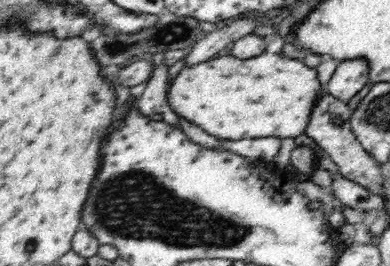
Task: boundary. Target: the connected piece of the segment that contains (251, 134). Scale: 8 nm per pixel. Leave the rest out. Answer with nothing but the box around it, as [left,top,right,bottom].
[165,41,326,141]

